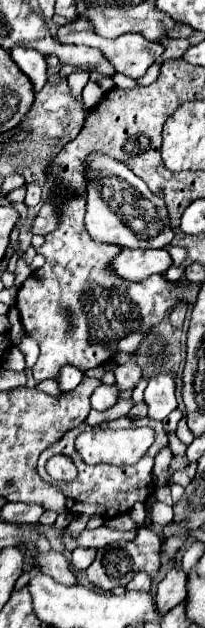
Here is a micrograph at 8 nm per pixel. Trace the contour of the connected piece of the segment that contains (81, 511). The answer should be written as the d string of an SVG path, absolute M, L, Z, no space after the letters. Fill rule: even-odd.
M127 416L123 418L117 418L117 420L111 420L111 422L103 422L101 428L139 428L139 426L149 426L153 428L155 432L155 442L151 444L151 448L143 454L143 458L133 464L133 466L109 466L109 464L97 464L97 466L87 466L81 462L79 454L75 452L75 442L76 437L88 429L89 426L83 424L80 427L76 427L63 436L57 444L53 444L49 450L45 450L41 456L39 456L39 464L37 464L37 470L39 470L39 476L43 480L47 480L49 484L53 484L55 488L59 488L65 498L67 498L67 510L73 514L73 516L105 516L105 518L113 518L117 514L125 514L133 508L135 502L145 502L153 488L155 488L155 482L153 482L153 458L157 456L157 452L161 448L167 446L167 432L163 430L163 424L153 420L151 418L141 418L141 420L129 420ZM55 454L65 454L69 456L77 470L79 470L79 476L73 480L73 482L57 482L53 480L47 472L45 472L45 462L55 456Z

